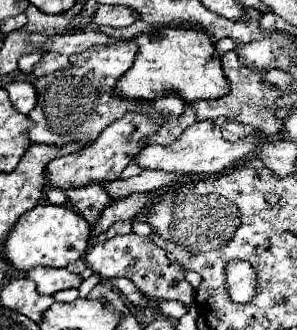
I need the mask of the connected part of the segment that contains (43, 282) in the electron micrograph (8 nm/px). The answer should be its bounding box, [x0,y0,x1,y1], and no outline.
[25,266,81,294]

